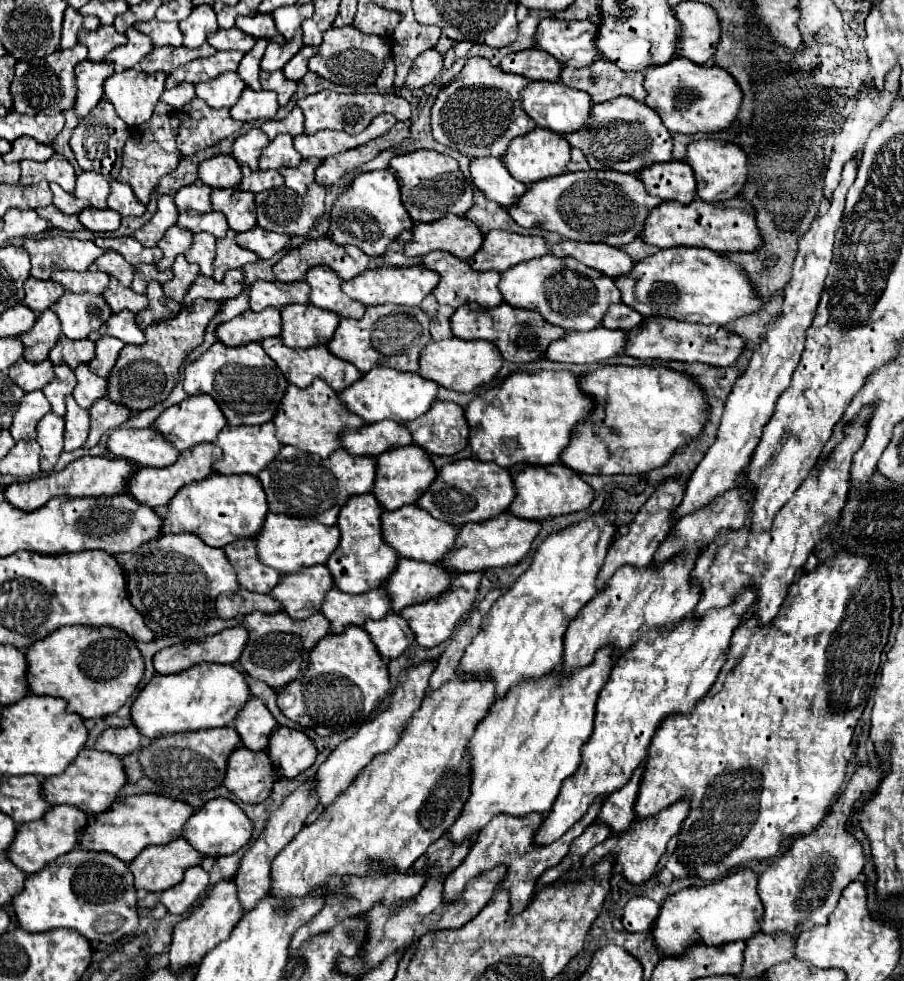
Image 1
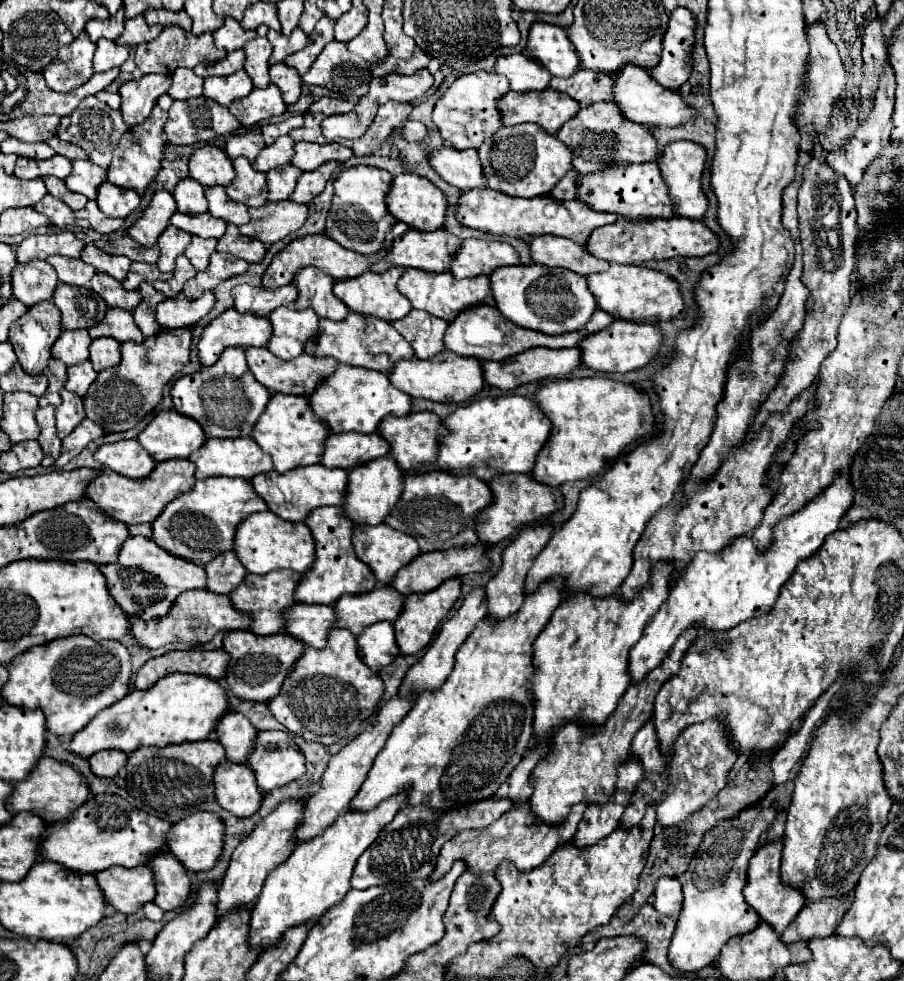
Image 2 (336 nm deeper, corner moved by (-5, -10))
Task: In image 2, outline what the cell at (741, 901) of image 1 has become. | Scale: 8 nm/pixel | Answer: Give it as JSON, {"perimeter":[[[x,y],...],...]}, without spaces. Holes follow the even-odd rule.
{"perimeter":[[[781,840],[767,842],[767,844],[763,844],[763,846],[757,848],[757,852],[753,854],[751,864],[749,864],[747,886],[743,890],[747,904],[751,904],[755,908],[755,912],[761,916],[761,920],[767,922],[767,924],[771,924],[779,934],[785,932],[785,928],[789,926],[789,922],[807,904],[805,896],[797,888],[785,886],[781,882],[781,872],[779,872],[779,868],[781,868],[781,850],[783,850],[783,842]]]}

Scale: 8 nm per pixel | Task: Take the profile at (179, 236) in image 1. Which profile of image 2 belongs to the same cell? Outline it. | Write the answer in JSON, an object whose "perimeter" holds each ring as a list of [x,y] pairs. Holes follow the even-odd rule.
{"perimeter":[[[167,226],[163,230],[163,234],[157,240],[157,246],[161,250],[157,266],[161,268],[161,272],[173,272],[175,258],[185,252],[189,240],[191,240],[191,234],[183,232],[183,230],[177,230],[175,226]]]}

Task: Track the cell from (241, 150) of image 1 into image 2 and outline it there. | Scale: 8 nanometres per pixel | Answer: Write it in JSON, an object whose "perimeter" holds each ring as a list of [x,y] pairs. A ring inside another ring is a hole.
{"perimeter":[[[259,128],[247,130],[245,134],[233,134],[227,138],[227,144],[225,144],[225,152],[231,160],[245,156],[249,158],[249,162],[253,162],[263,148],[265,148],[265,142]]]}

